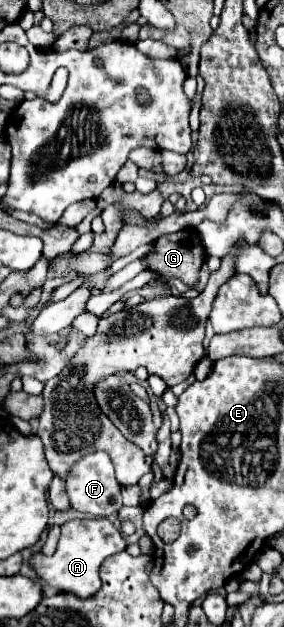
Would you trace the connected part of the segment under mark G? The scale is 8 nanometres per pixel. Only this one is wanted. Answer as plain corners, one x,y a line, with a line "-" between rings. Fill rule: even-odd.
182,229
174,235
158,237
152,243
150,251
142,257
144,269
154,273
154,279
150,281
150,285
154,285
154,287
162,287
170,279
180,279
184,285
196,287
200,281
200,267
204,261
206,261
206,249
202,247
202,239
200,239
196,229

